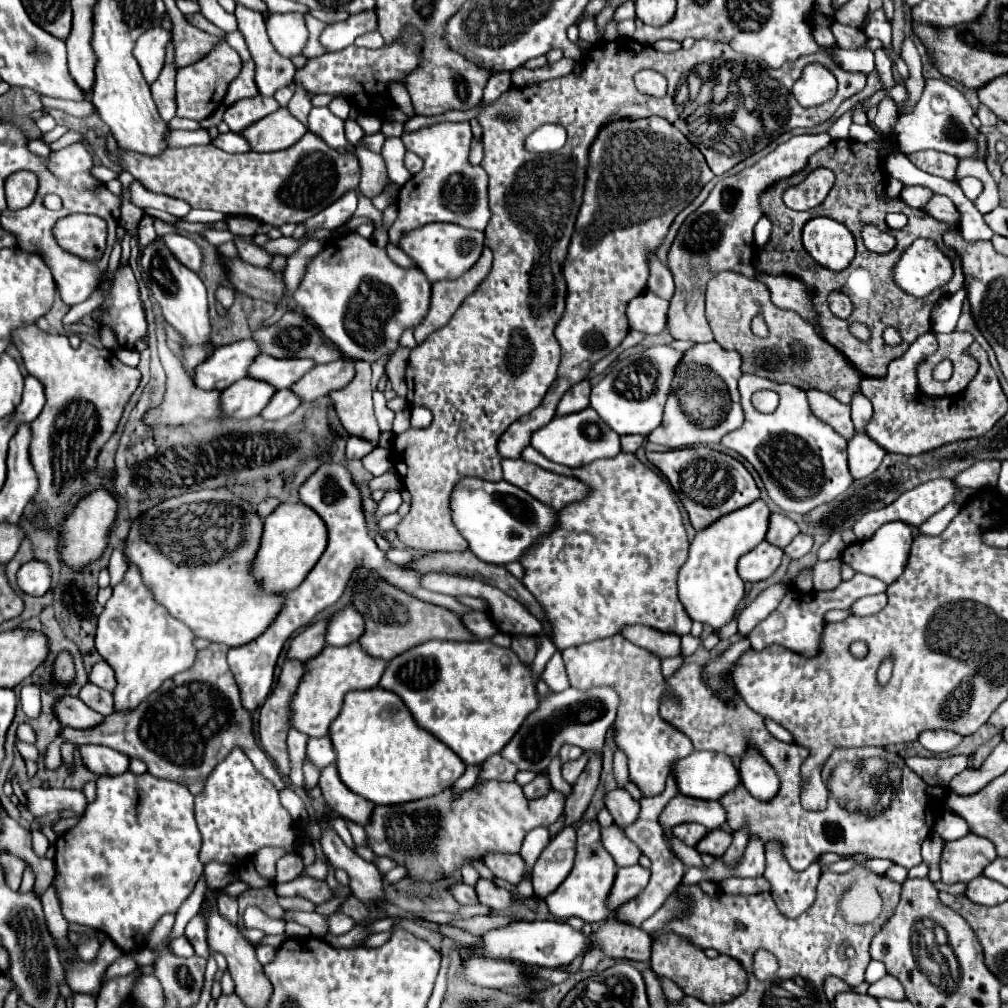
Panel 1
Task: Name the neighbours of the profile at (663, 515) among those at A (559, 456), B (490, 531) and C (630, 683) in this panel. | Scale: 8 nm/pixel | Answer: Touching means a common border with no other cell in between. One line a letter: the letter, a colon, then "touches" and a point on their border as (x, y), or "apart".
A: touches (568, 465)
B: touches (542, 537)
C: touches (590, 641)

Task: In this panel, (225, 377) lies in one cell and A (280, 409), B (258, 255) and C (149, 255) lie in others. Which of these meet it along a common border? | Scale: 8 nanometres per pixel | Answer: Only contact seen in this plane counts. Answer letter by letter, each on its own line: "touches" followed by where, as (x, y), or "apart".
A: apart
B: apart
C: touches (203, 362)

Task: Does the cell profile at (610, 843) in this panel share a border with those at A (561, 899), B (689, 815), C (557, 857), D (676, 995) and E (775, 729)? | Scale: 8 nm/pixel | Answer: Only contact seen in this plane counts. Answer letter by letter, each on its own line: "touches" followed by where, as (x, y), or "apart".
A: touches (606, 849)
B: apart
C: apart
D: apart
E: apart

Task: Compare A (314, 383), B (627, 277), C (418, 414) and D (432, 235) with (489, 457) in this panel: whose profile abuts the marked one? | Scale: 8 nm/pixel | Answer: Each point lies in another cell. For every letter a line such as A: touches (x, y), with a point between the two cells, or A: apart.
A: apart
B: touches (573, 232)
C: touches (429, 411)
D: touches (484, 238)

